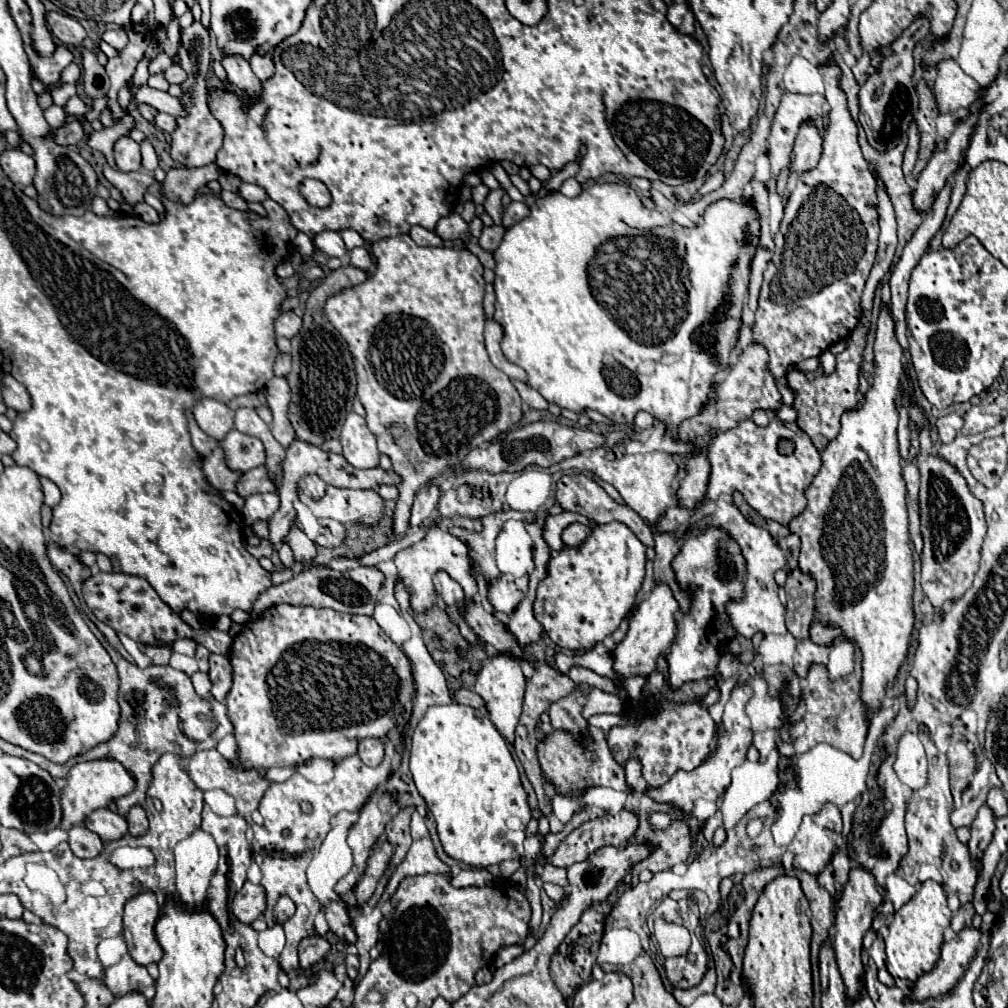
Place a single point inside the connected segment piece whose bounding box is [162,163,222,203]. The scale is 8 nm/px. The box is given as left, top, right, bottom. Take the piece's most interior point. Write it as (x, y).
(181, 184)

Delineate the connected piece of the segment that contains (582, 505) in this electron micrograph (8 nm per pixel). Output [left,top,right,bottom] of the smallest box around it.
[556,475,654,547]

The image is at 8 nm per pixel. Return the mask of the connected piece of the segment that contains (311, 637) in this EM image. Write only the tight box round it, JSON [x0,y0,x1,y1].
[226,603,414,771]

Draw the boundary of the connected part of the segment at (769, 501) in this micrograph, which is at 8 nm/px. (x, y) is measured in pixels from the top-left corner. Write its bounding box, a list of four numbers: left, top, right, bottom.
[704,411,820,525]

